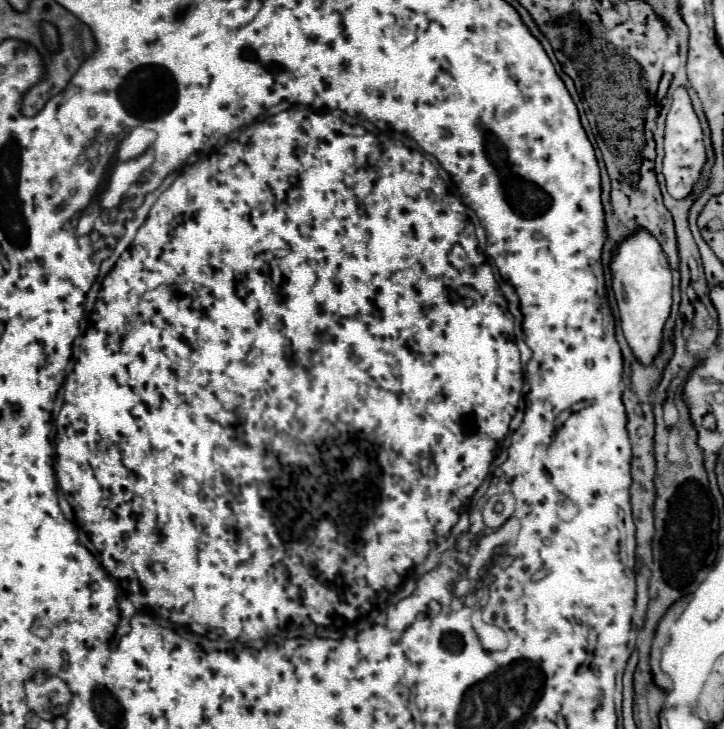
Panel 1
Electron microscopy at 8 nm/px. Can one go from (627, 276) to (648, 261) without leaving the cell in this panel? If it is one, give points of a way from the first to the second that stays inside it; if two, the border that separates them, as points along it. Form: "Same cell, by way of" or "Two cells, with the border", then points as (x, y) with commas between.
Same cell, by way of (637, 266)

